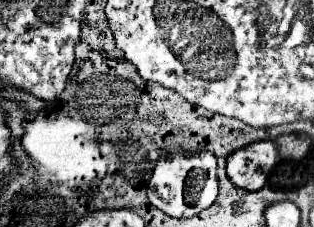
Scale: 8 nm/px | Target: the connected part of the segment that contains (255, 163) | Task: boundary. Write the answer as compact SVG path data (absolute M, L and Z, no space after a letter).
M256 141L228 157L226 173L228 179L240 189L256 191L266 185L268 173L278 161L278 151L274 141Z

